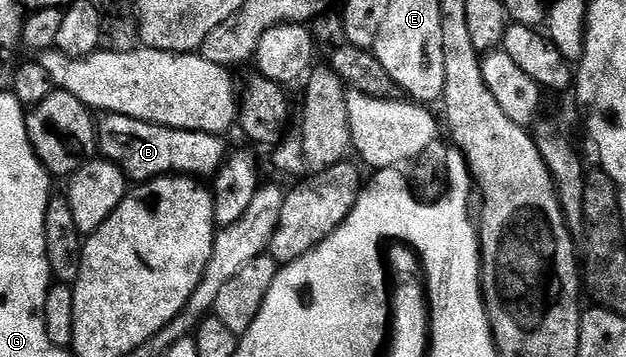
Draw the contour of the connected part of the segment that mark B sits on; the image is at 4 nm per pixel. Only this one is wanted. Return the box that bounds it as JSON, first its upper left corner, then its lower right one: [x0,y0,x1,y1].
[98,114,229,183]

